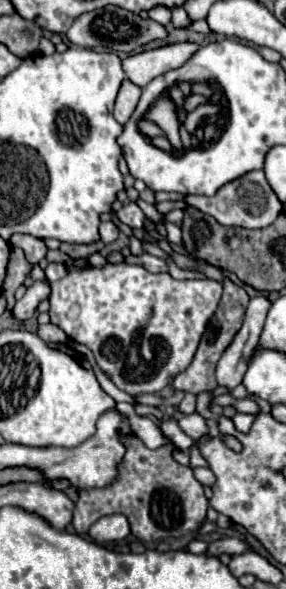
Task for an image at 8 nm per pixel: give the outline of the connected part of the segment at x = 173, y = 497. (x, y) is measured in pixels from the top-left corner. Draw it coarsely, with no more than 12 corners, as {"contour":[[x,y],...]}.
{"contour":[[122,434],[116,480],[76,488],[86,534],[124,514],[140,542],[196,532],[202,484],[172,458]]}

